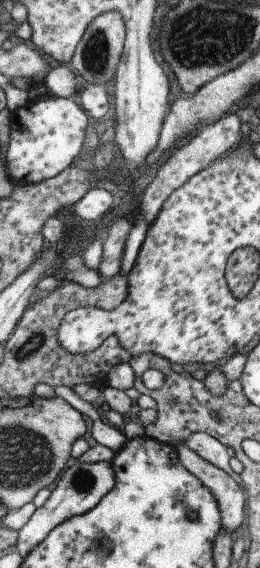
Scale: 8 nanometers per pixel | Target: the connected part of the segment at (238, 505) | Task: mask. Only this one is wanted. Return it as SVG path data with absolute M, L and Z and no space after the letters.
M180 445L176 450L182 466L196 476L215 498L223 529L235 536L244 518L244 496L240 486L230 478L230 474L206 462L192 449Z

